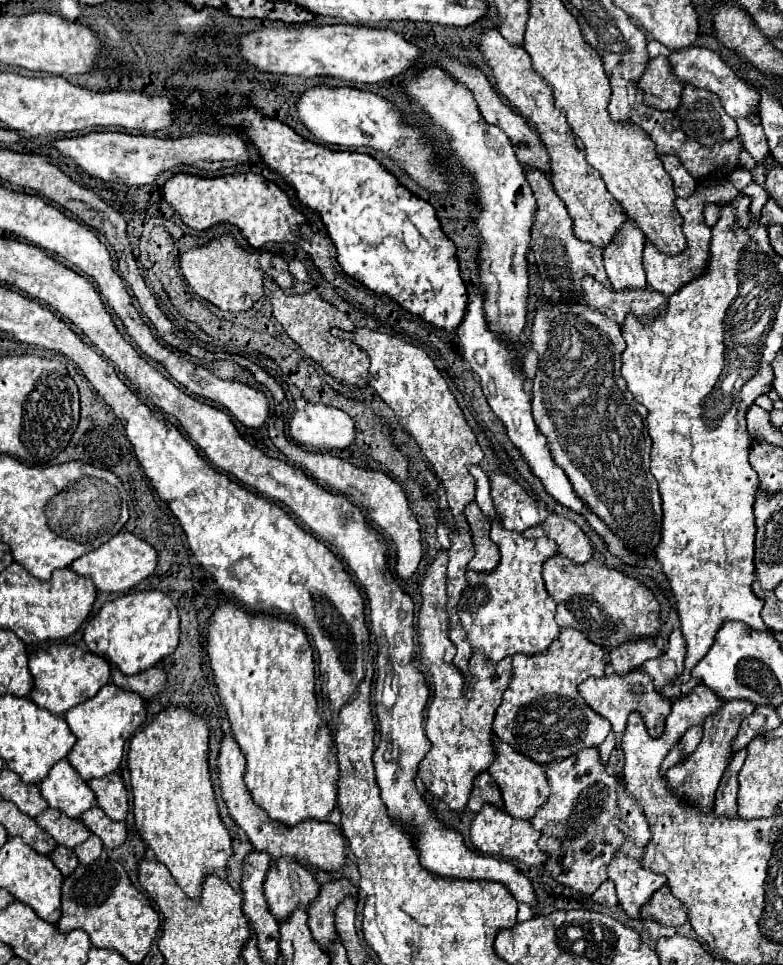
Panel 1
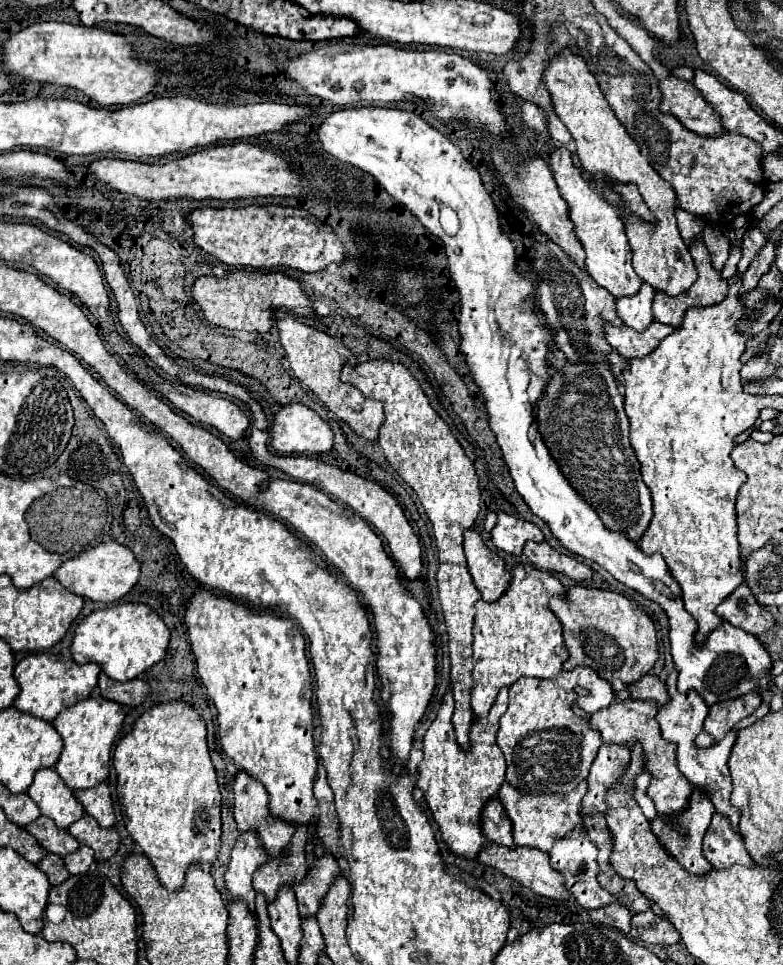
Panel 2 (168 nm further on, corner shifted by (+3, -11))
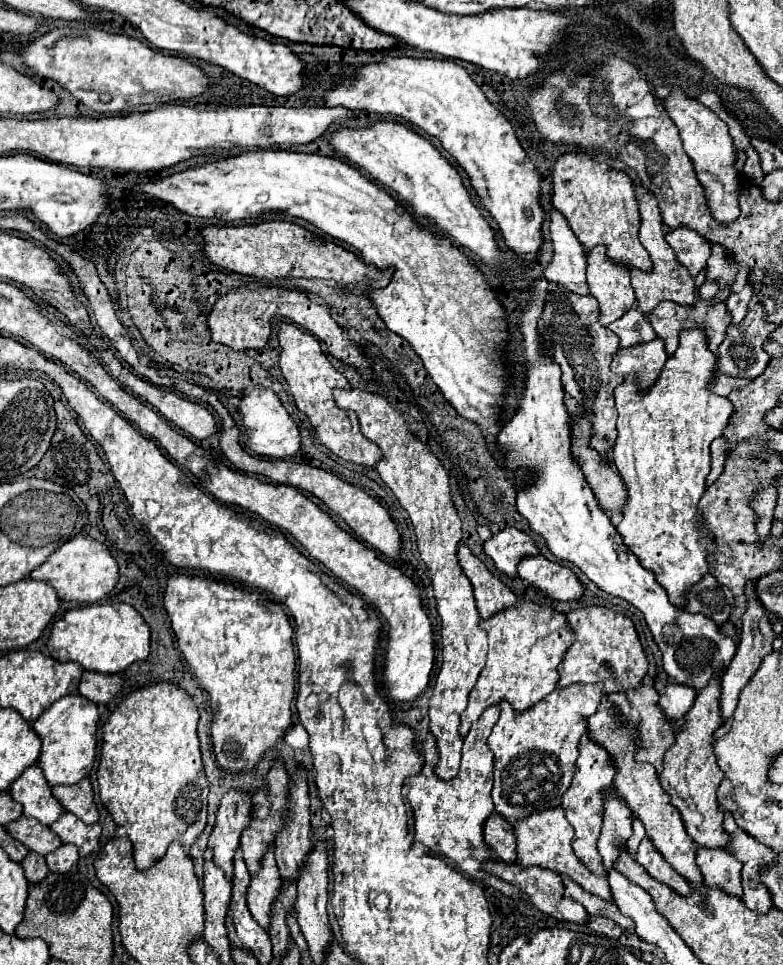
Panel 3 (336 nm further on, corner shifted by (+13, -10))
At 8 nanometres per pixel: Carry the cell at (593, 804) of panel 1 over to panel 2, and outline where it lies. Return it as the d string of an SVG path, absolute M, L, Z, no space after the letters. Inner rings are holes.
M586 827L572 831L570 835L570 873L566 877L566 889L578 899L584 909L598 909L610 903L620 903L616 895L610 895L596 881L598 865L596 865L596 845L590 843L586 835Z

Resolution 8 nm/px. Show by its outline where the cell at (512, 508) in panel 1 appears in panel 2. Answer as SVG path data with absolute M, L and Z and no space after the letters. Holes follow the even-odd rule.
M498 513L498 523L490 535L496 549L514 557L522 555L522 547L526 541L544 541L544 535L536 525L506 513Z

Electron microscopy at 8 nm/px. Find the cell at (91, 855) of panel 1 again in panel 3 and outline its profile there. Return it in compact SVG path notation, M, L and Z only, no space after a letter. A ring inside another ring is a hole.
M62 844L58 850L46 856L50 872L70 872L78 866L78 848L74 844Z

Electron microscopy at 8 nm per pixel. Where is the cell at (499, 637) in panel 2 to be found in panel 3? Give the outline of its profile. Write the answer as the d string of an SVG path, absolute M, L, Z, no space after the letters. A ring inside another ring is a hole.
M522 598L512 608L500 610L488 620L480 620L480 628L488 634L488 656L486 666L470 692L468 706L462 712L462 736L468 734L472 722L488 706L494 706L500 700L520 698L520 706L514 706L514 710L522 712L550 694L558 684L558 664L574 642L574 632L568 626L566 614Z

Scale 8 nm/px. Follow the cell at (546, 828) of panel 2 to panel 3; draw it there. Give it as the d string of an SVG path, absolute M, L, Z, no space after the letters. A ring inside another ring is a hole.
M562 806L556 808L546 808L542 812L534 812L526 818L520 818L514 822L514 836L516 836L516 854L518 854L518 862L522 866L542 866L542 868L550 868L558 874L568 874L570 878L574 878L574 882L578 882L584 890L604 898L604 900L612 900L610 898L610 886L606 878L598 878L594 876L574 854L572 850L572 838L574 838L574 828L570 826L570 822L564 816Z

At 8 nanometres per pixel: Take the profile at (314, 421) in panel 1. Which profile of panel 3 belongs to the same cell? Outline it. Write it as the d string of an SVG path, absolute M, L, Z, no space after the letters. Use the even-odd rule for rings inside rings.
M246 388L242 404L238 406L242 414L242 422L246 426L248 448L266 458L288 458L302 450L302 434L300 426L292 420L292 416L282 406L280 398L270 388Z

